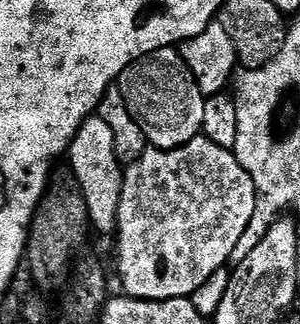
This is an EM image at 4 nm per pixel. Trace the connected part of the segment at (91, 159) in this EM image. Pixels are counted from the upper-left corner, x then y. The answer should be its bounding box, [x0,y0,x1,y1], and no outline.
[67,116,123,235]

